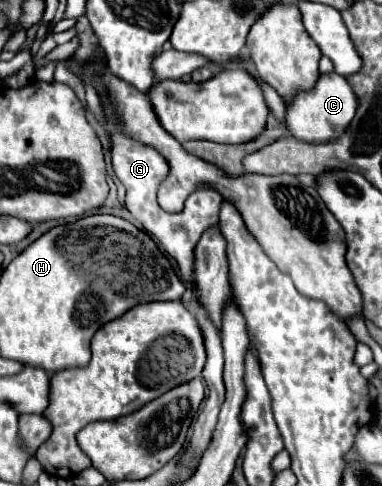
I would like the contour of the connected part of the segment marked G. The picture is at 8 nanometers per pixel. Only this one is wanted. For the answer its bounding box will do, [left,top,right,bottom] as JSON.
[103,100,221,284]

